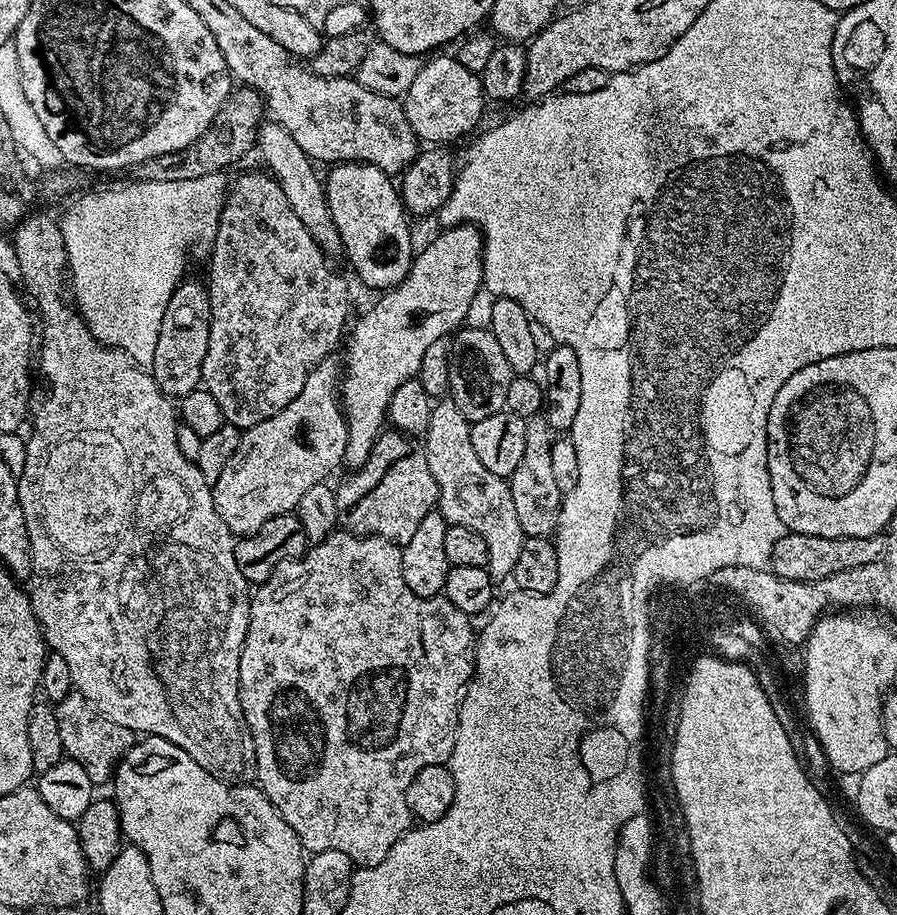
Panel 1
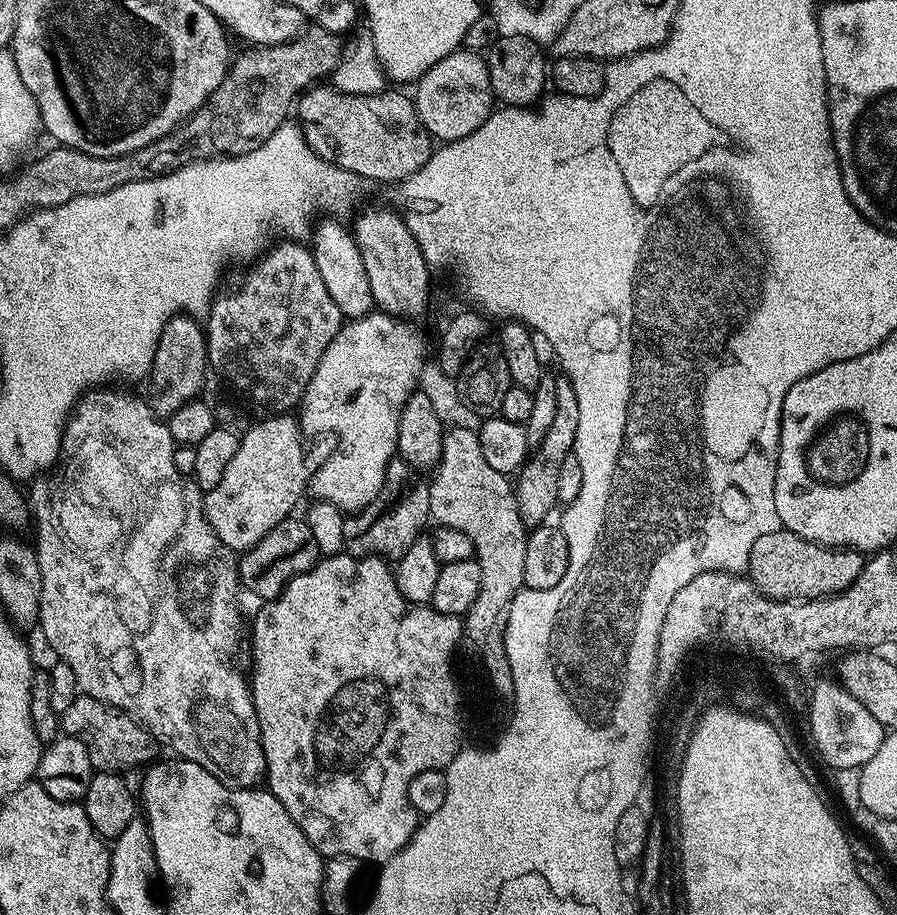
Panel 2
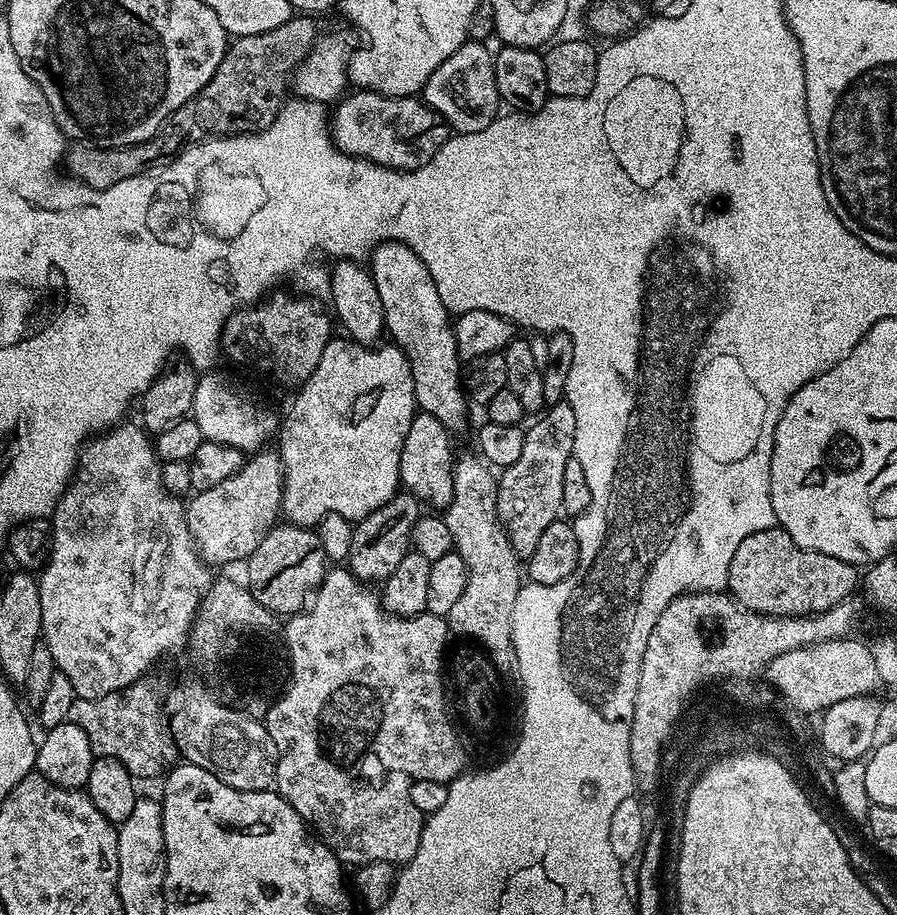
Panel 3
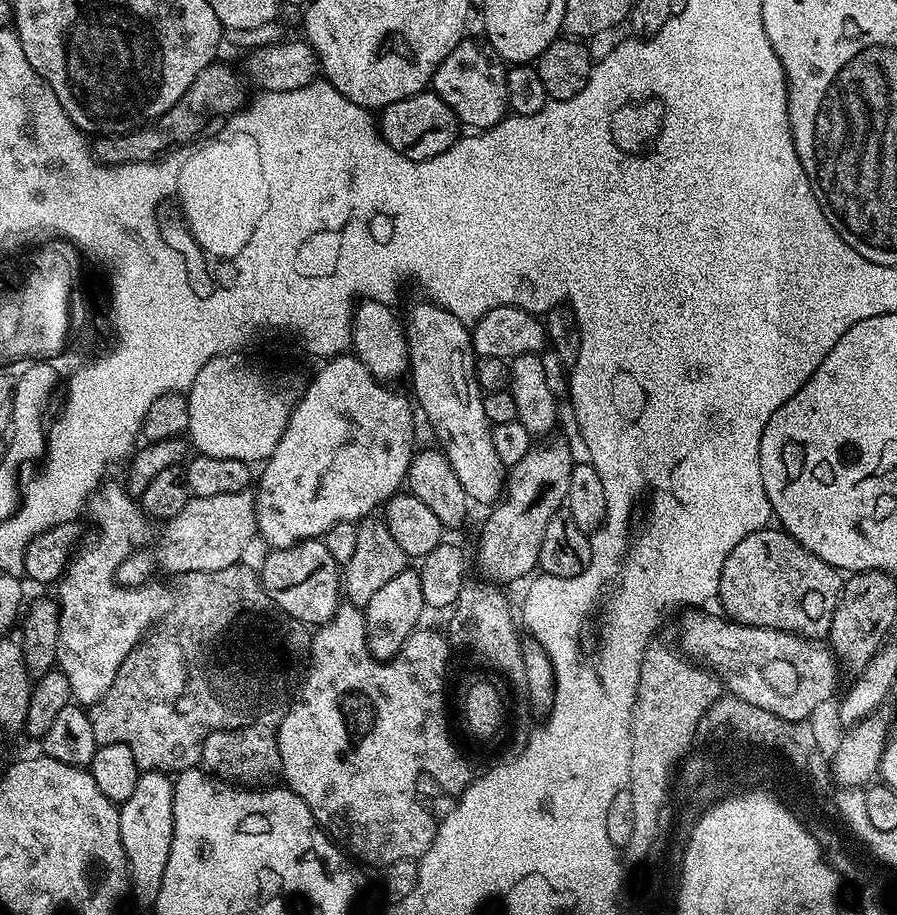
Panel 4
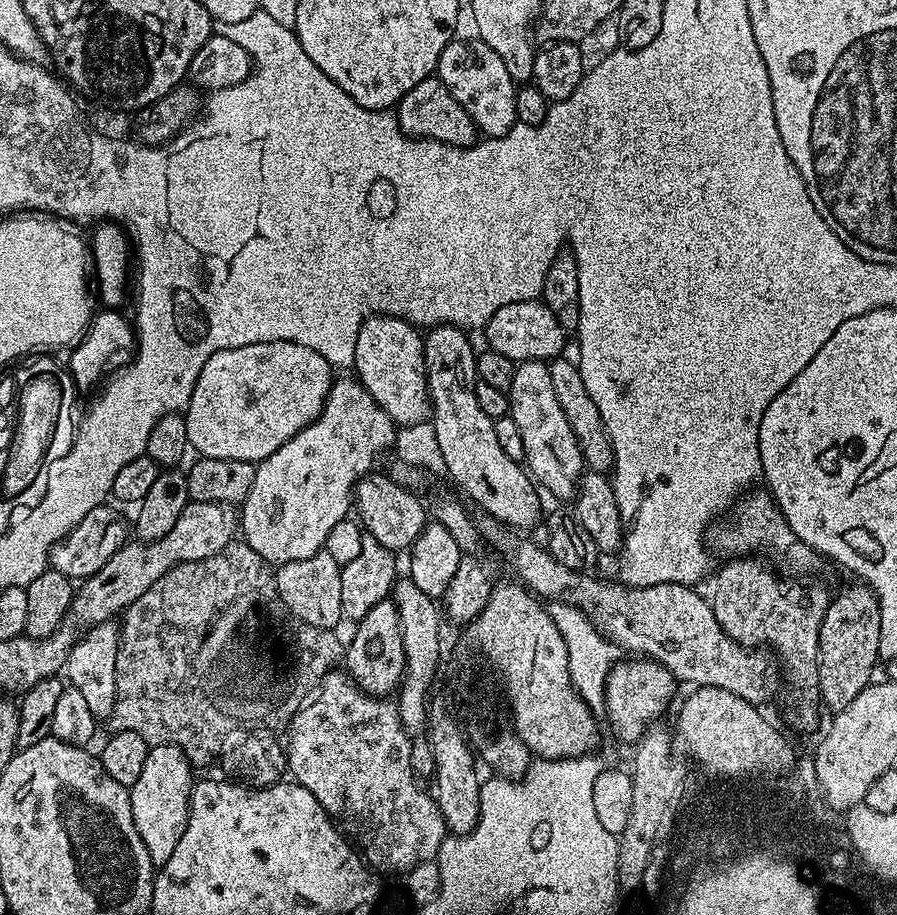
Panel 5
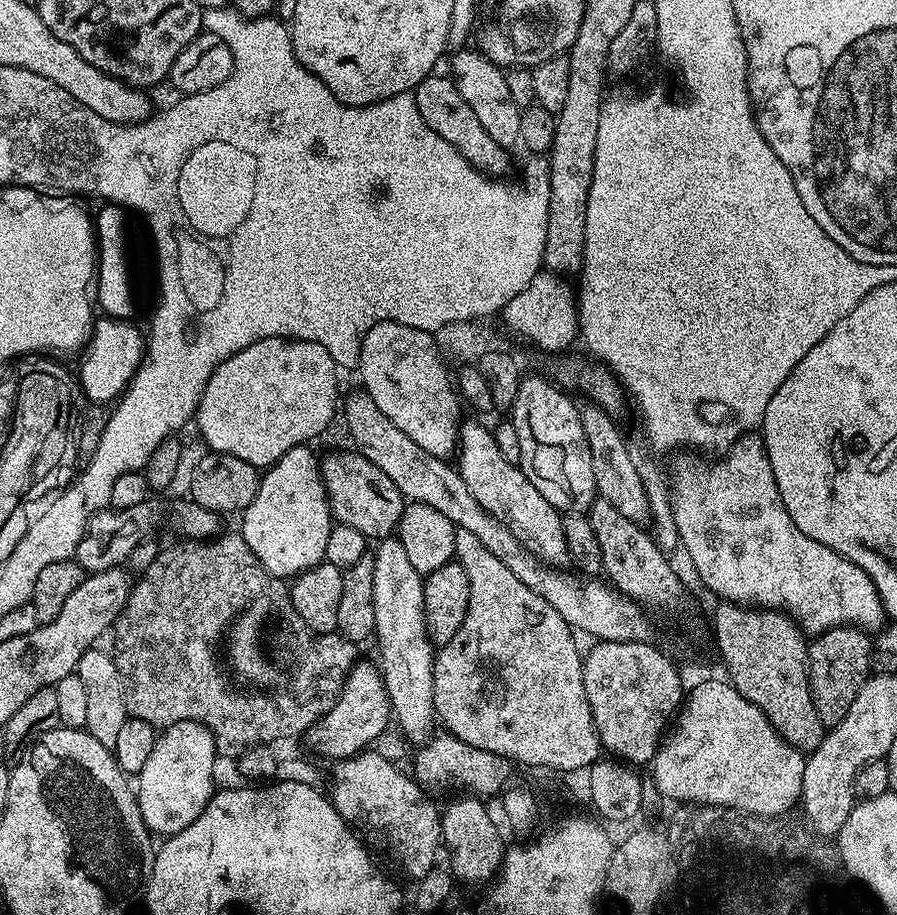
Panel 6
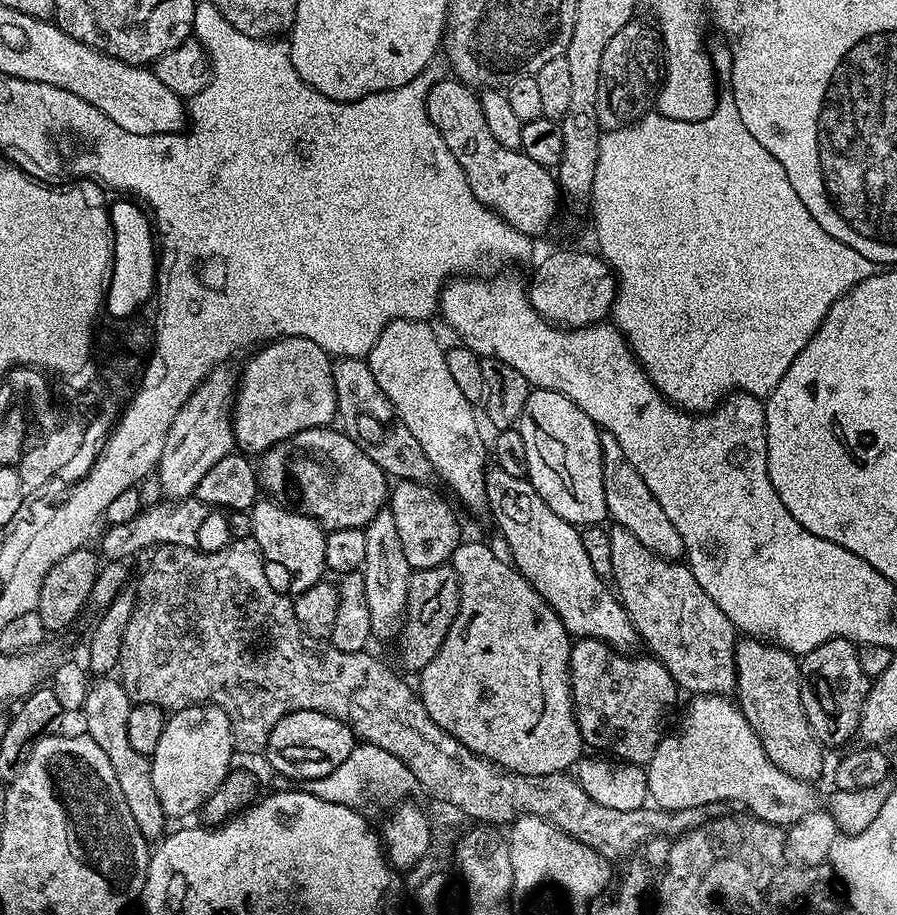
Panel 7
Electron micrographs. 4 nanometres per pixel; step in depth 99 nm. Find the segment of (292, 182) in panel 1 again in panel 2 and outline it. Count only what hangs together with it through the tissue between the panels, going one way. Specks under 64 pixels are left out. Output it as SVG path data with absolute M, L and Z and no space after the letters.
M336 218L317 219L310 232L310 247L316 258L318 274L322 274L322 282L326 282L326 290L330 290L330 298L334 298L341 317L357 320L373 311L370 278L366 278L366 266L362 263L358 242L349 225L347 228Z

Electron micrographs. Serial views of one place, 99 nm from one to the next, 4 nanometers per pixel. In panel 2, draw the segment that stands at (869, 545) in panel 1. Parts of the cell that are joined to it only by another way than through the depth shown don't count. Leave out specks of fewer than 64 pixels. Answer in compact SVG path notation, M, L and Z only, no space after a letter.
M781 530L762 534L762 538L758 538L758 542L754 542L746 572L758 591L770 598L775 600L816 600L820 596L832 596L836 592L844 592L846 586L850 586L854 582L854 578L858 578L858 574L862 574L865 563L865 553L857 552L855 548L843 550L830 548L826 544L815 544L798 534Z

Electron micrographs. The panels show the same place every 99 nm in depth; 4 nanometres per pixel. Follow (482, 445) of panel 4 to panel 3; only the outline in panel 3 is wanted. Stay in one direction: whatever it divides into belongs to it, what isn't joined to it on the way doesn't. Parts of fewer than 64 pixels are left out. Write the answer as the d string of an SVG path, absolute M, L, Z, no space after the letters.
M388 240L372 250L370 271L374 286L378 286L378 298L382 298L387 335L410 362L417 409L438 418L447 429L455 429L455 424L463 422L464 411L470 404L462 383L462 361L454 342L454 320L442 298L438 298L438 286L434 286L426 262L410 246Z

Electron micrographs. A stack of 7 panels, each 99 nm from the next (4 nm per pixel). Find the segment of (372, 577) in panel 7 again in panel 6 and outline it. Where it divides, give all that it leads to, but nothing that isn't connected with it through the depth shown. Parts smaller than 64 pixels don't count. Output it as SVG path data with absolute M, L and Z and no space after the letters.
M391 536L381 539L374 550L374 638L378 640L380 660L378 666L383 674L384 685L391 700L393 717L403 734L415 746L423 746L432 738L436 727L435 708L433 706L433 662L436 648L427 631L425 614L425 592L423 573L416 571L403 549L399 537Z

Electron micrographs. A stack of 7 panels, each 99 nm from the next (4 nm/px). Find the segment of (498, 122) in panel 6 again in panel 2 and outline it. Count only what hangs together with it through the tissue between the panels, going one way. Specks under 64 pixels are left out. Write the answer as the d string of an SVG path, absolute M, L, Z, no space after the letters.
M451 52L426 75L421 76L415 88L414 103L418 118L422 126L426 126L428 135L440 142L466 138L466 134L474 134L474 130L478 130L478 126L482 126L482 122L486 122L488 115L494 111L488 62L478 52Z

